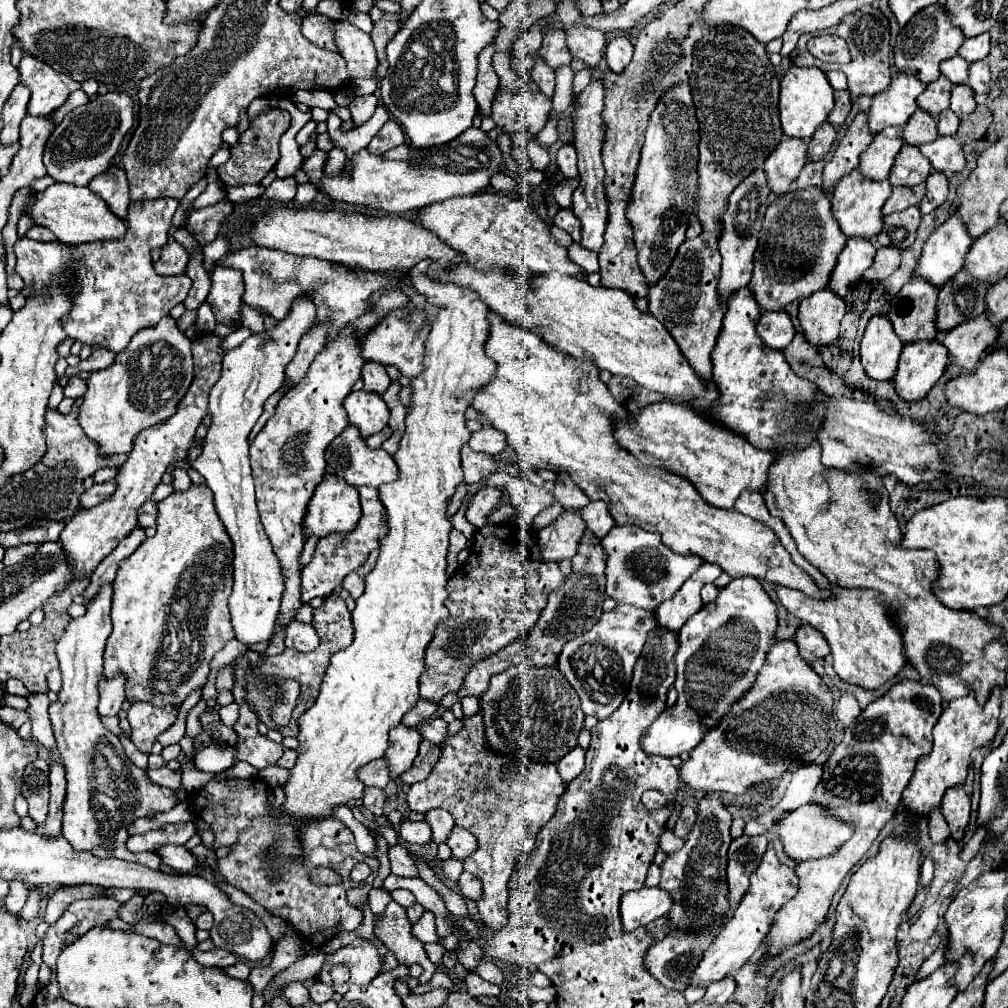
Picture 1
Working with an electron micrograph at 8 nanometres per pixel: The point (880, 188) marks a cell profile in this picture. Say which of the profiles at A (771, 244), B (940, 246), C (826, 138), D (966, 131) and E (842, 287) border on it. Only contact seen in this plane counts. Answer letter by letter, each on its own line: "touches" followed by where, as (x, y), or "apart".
A: touches (836, 218)
B: apart
C: apart
D: apart
E: touches (863, 237)

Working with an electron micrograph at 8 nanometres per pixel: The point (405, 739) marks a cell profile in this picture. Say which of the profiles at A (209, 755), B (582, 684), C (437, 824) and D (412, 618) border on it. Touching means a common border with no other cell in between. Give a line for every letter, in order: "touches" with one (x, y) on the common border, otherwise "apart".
A: apart
B: apart
C: apart
D: touches (387, 738)

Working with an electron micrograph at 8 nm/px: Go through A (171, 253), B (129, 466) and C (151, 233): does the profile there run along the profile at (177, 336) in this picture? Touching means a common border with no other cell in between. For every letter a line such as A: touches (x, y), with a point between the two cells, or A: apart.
A: apart
B: touches (178, 401)
C: touches (139, 330)

